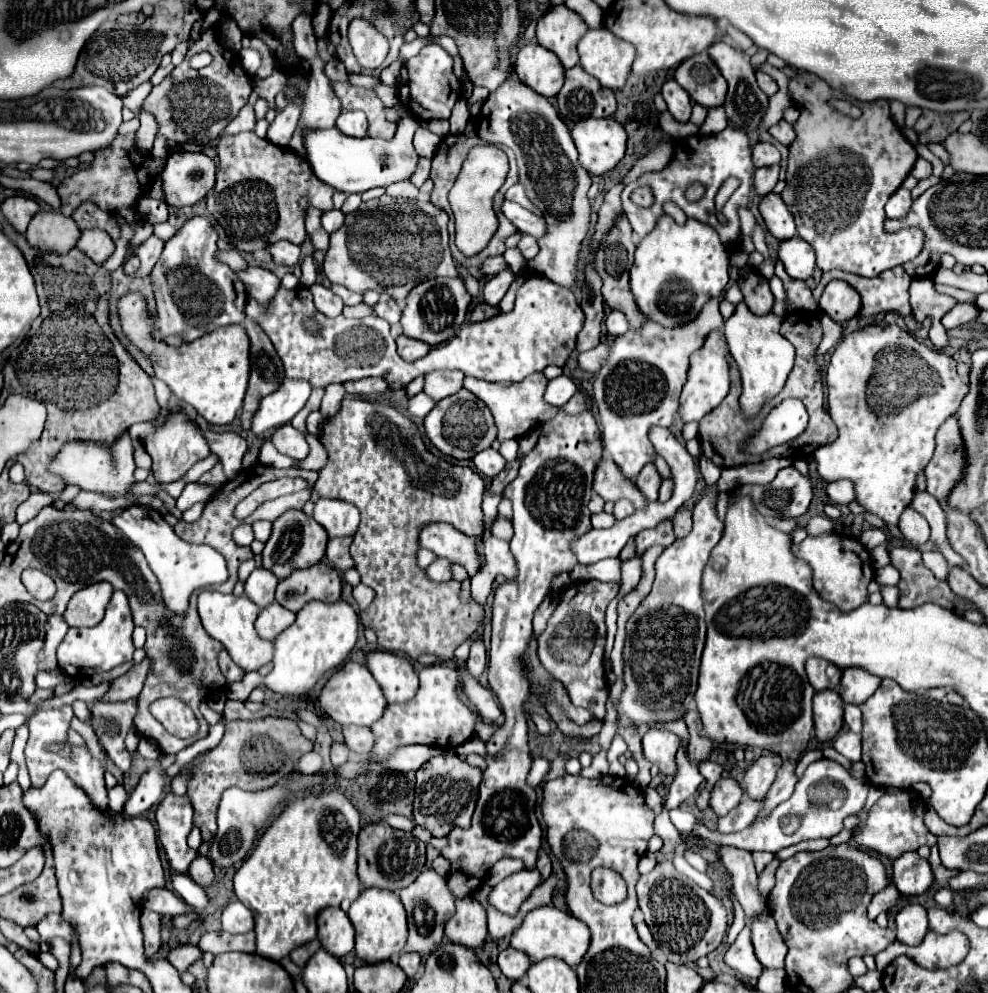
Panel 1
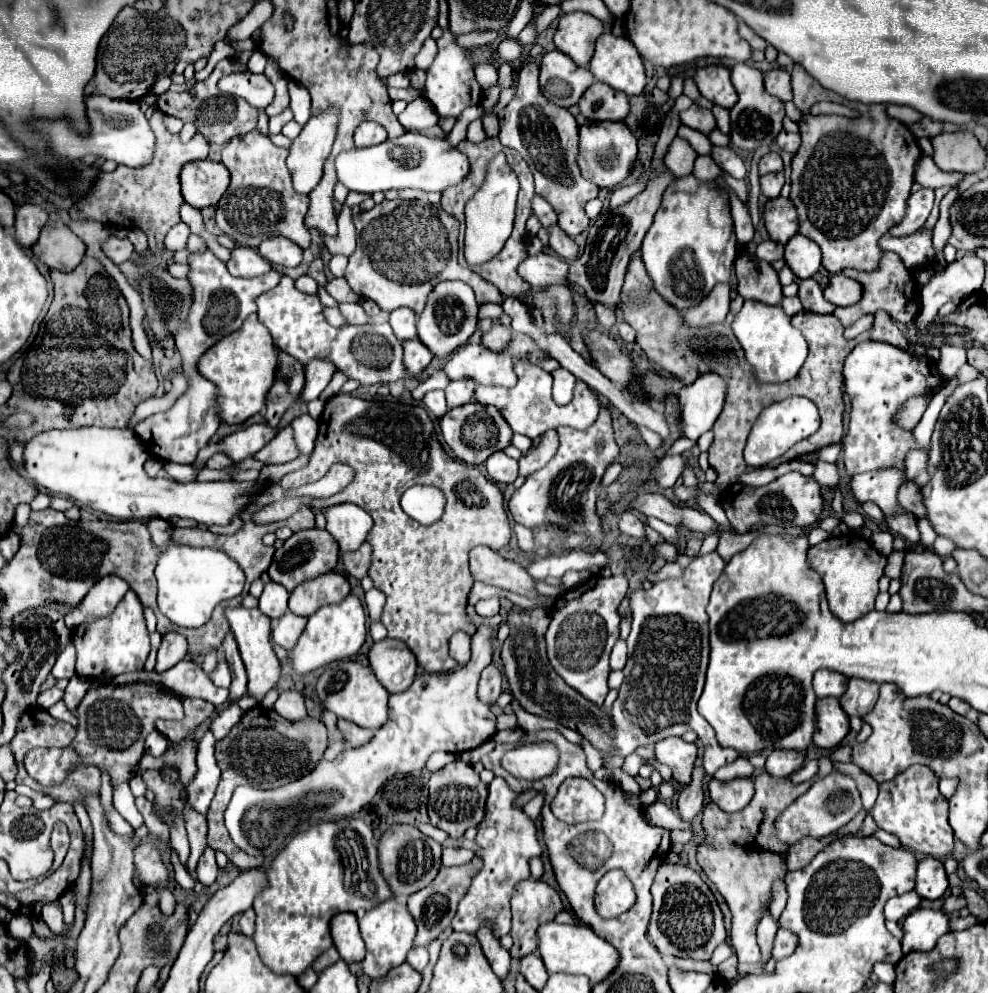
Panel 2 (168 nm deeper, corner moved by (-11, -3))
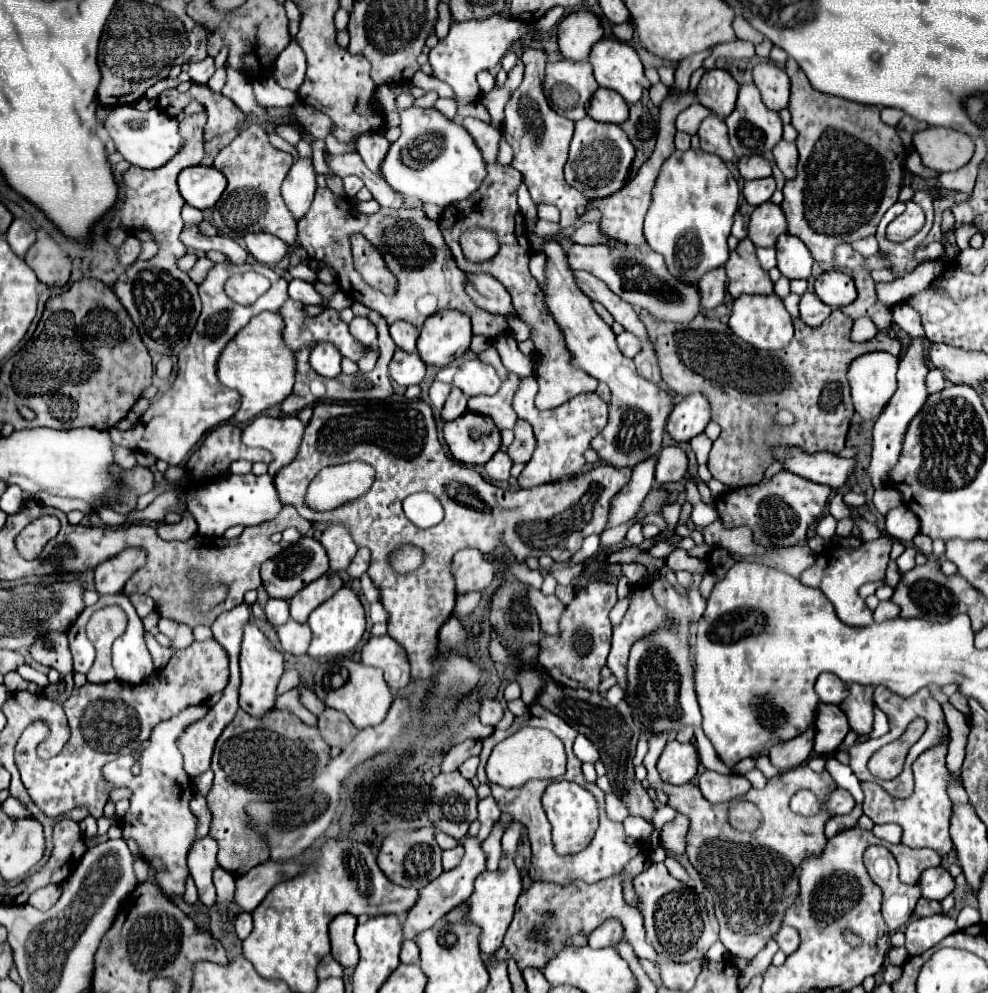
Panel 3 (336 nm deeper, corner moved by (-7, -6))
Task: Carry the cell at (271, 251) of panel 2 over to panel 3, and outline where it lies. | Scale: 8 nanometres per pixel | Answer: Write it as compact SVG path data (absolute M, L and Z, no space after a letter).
M251 233L245 235L247 251L265 265L275 265L289 255L289 245L269 233Z

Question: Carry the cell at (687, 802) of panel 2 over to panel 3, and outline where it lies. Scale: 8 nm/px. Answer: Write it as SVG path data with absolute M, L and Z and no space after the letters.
M677 813L677 817L663 827L661 843L665 845L665 849L673 853L685 853L687 831L689 831L689 817L685 817L683 813Z

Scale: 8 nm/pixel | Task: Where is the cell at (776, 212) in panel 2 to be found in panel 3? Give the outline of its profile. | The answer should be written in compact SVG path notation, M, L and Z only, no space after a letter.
M771 201L761 203L751 215L747 231L755 247L775 247L777 237L787 233L787 219L781 205Z

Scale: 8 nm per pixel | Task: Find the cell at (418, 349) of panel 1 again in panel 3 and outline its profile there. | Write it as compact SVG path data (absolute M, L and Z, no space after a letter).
M395 349L395 355L389 363L391 377L401 385L419 385L425 377L425 363L419 357L419 353L407 353L403 349Z

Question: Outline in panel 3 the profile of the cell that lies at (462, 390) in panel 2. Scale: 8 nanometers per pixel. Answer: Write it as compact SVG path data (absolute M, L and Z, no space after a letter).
M453 387L445 405L443 405L443 411L441 411L441 417L443 421L449 421L449 419L457 419L459 415L463 415L467 411L467 397L463 395L461 389Z

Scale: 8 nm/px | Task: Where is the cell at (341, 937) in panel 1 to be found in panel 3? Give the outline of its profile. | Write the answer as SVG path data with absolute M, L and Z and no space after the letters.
M351 913L337 915L329 923L329 935L331 935L331 955L343 965L343 967L355 967L359 963L359 949L355 945L353 933L357 927L357 919Z

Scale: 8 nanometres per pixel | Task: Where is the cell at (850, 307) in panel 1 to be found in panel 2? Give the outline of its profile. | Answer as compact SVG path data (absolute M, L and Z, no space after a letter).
M833 274L823 288L823 294L835 306L853 306L861 300L861 284L845 274Z

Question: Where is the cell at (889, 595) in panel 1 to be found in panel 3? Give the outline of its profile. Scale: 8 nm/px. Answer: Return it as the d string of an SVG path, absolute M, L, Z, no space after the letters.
M881 601L879 607L873 611L873 617L875 617L877 623L899 617L899 605L895 605L893 601Z

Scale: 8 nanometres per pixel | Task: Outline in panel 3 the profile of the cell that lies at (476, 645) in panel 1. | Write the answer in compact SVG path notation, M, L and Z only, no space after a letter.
M481 699L479 705L479 719L485 725L497 725L503 717L503 707L497 699Z

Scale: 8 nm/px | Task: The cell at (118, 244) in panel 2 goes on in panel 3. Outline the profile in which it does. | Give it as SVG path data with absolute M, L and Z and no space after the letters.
M127 237L125 243L117 249L117 259L121 265L131 265L137 261L137 255L139 255L139 249L141 249L141 241L137 237Z

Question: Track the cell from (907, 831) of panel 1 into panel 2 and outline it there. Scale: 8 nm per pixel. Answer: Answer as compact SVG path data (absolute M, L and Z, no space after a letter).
M913 764L897 778L879 784L879 798L869 814L875 818L877 826L899 836L905 848L911 848L917 854L933 856L945 860L953 852L953 830L947 822L949 802L937 788L939 780L931 768L923 764Z

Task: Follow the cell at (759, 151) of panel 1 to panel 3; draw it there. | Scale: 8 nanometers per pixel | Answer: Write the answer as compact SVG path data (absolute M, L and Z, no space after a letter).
M761 155L743 157L737 167L739 167L739 173L745 179L761 179L761 177L769 177L771 175L771 163Z

